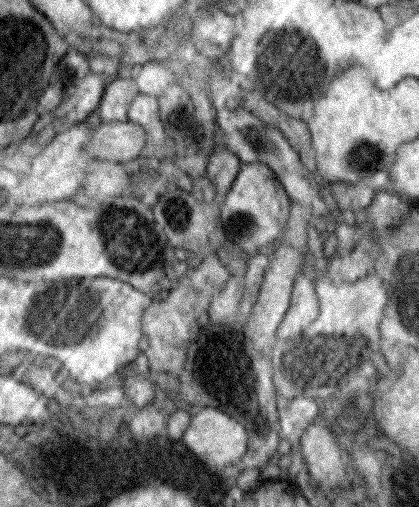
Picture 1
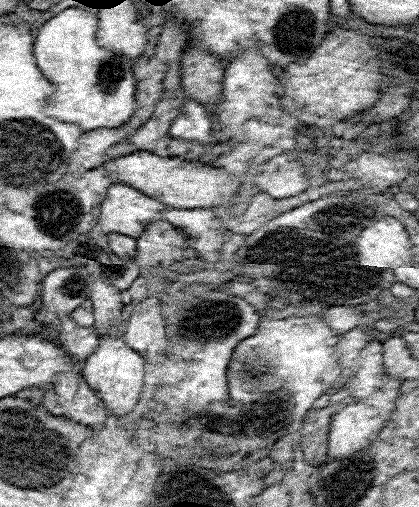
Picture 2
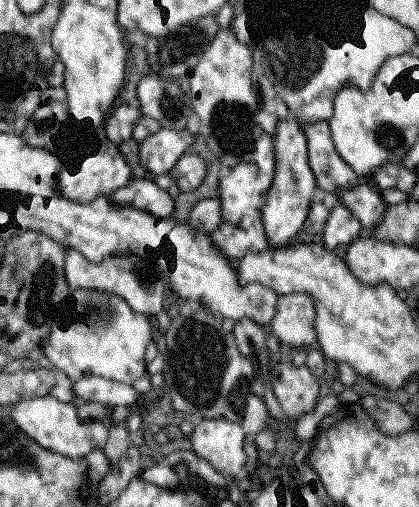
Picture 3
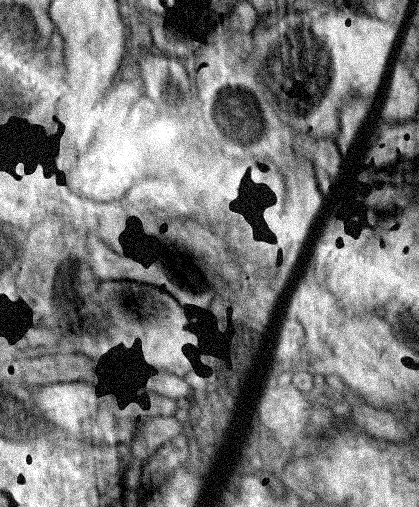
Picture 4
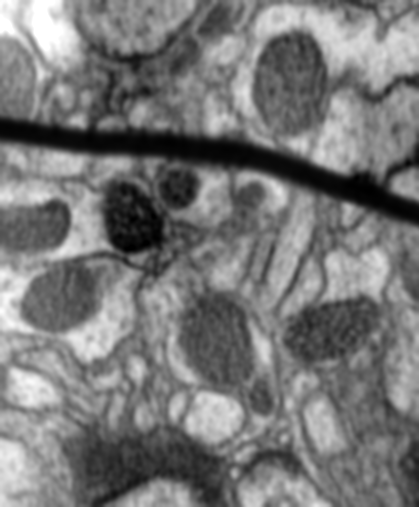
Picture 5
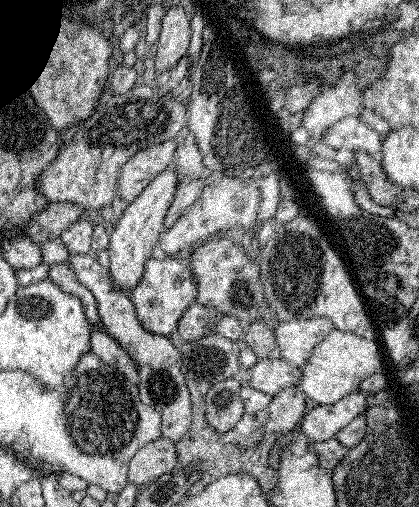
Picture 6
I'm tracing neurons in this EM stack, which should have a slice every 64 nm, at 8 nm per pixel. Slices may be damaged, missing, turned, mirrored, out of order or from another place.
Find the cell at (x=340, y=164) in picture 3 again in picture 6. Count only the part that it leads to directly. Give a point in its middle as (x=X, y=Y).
(x=112, y=353)

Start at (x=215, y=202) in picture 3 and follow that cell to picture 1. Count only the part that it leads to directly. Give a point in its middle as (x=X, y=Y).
(x=224, y=166)

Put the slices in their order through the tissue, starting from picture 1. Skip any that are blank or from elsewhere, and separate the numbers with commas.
1, 5, 6, 2, 4, 3

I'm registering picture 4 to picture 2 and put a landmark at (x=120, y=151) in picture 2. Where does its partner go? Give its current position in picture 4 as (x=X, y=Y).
(x=322, y=182)

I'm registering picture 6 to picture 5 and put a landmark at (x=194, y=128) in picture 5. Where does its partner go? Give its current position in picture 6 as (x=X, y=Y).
(x=194, y=407)

